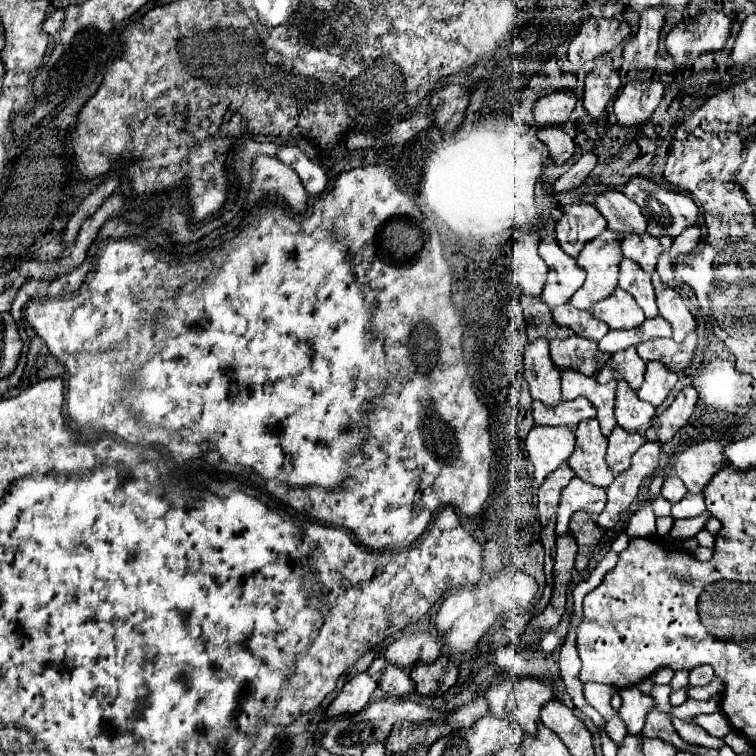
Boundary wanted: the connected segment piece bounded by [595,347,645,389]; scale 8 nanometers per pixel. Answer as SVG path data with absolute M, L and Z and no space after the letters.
M629 347L621 353L615 353L607 365L595 375L599 383L607 383L611 379L625 379L633 389L639 389L645 375L645 361L637 355L635 347Z

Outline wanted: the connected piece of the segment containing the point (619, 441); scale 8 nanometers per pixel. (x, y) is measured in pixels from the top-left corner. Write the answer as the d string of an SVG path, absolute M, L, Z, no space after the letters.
M615 427L615 431L609 435L609 447L607 447L607 465L615 471L621 473L631 467L631 457L633 453L647 441L645 435L641 433L631 433L625 431L623 427Z

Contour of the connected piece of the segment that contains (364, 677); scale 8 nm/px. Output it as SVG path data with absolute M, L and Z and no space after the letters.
M357 673L351 677L343 691L335 697L335 701L327 707L327 715L341 715L341 713L357 713L367 707L373 691L377 689L377 681L369 673Z

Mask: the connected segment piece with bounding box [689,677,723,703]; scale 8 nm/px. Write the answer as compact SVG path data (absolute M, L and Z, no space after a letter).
M717 677L705 687L691 687L689 689L691 699L713 699L713 701L719 703L721 695L723 695L723 681L717 679Z

